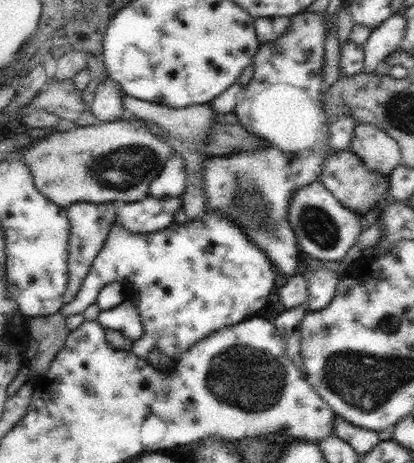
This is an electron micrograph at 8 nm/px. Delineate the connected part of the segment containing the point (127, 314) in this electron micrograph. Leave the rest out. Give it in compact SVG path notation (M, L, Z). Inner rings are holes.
M125 300L119 306L109 308L109 310L101 310L95 322L105 330L121 332L123 338L129 338L131 342L141 340L141 336L143 336L143 324L141 324L139 314L137 314L135 306L131 304L131 300Z

